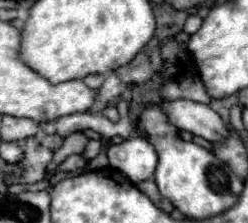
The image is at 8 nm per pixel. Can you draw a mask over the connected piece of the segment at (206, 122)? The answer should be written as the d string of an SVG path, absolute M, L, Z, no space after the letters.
M163 99L159 105L167 121L181 131L189 131L191 135L203 137L207 141L223 141L231 135L231 129L209 105L187 99Z

